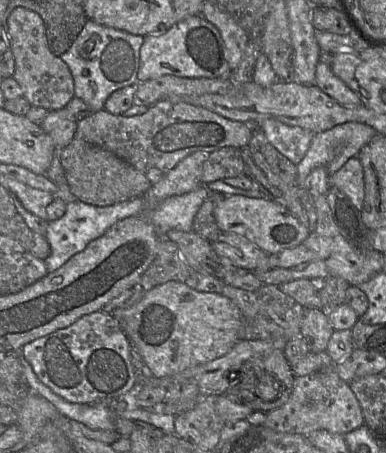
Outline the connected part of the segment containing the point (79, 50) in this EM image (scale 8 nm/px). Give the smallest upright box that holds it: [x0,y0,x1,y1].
[60,20,144,113]

